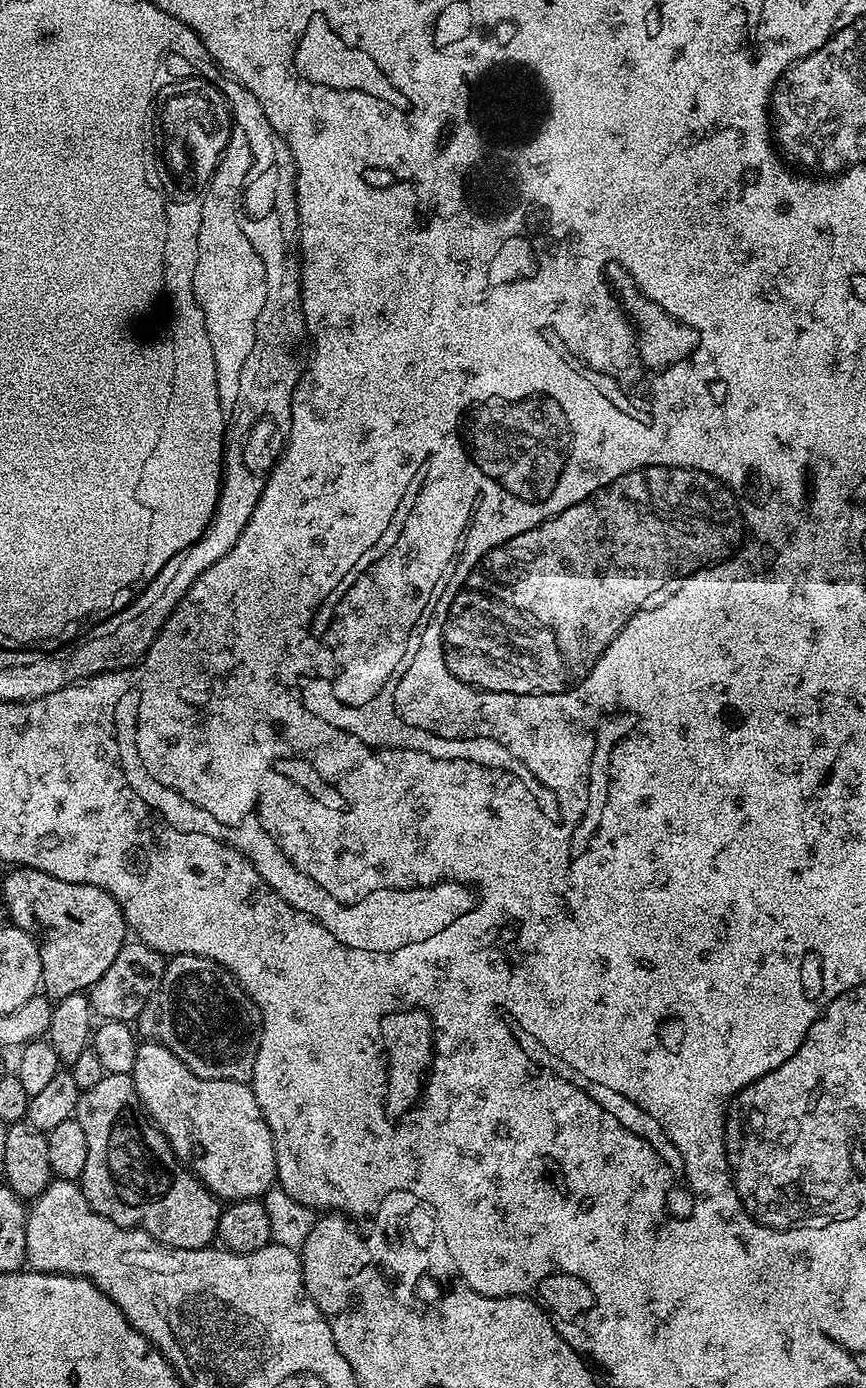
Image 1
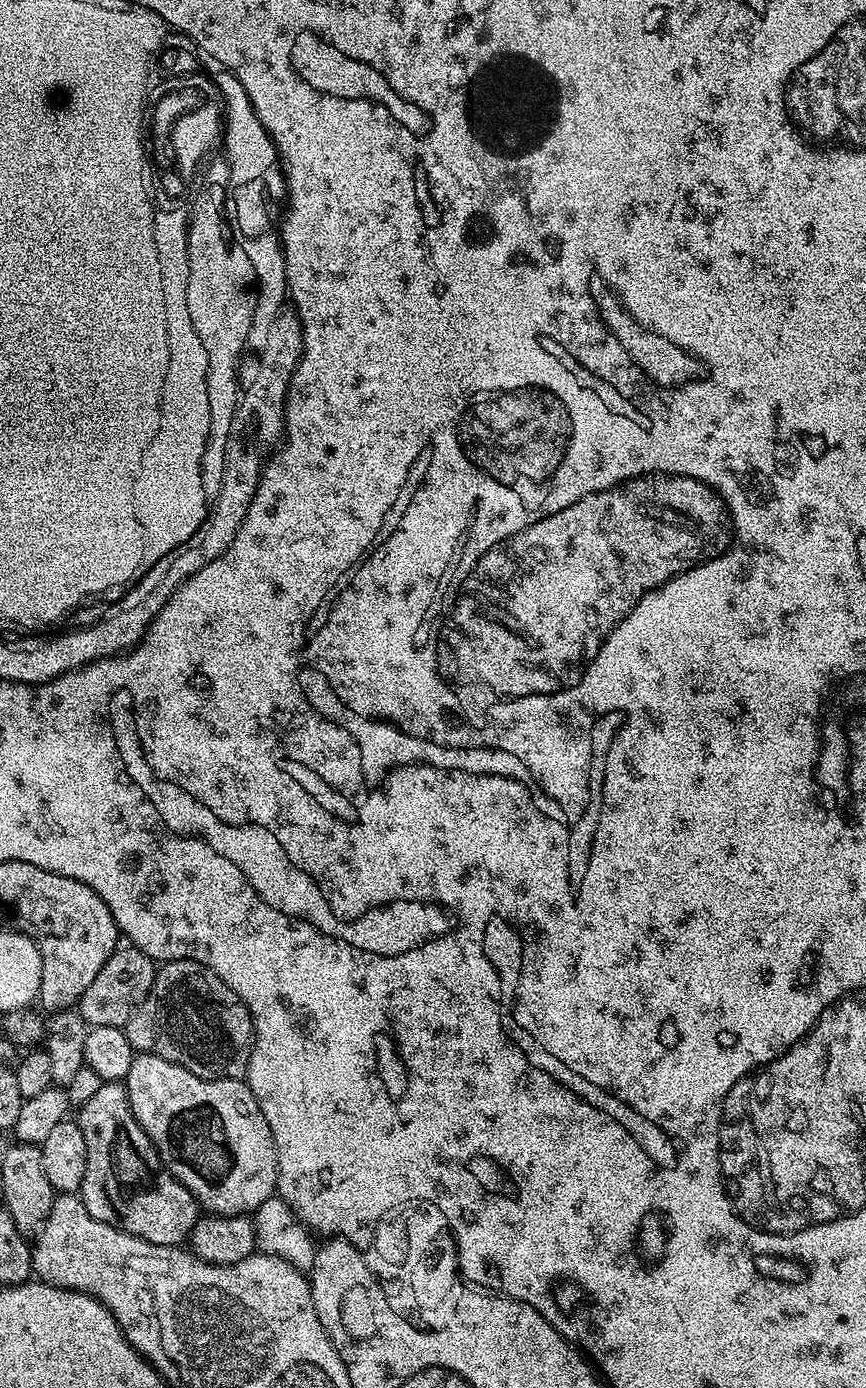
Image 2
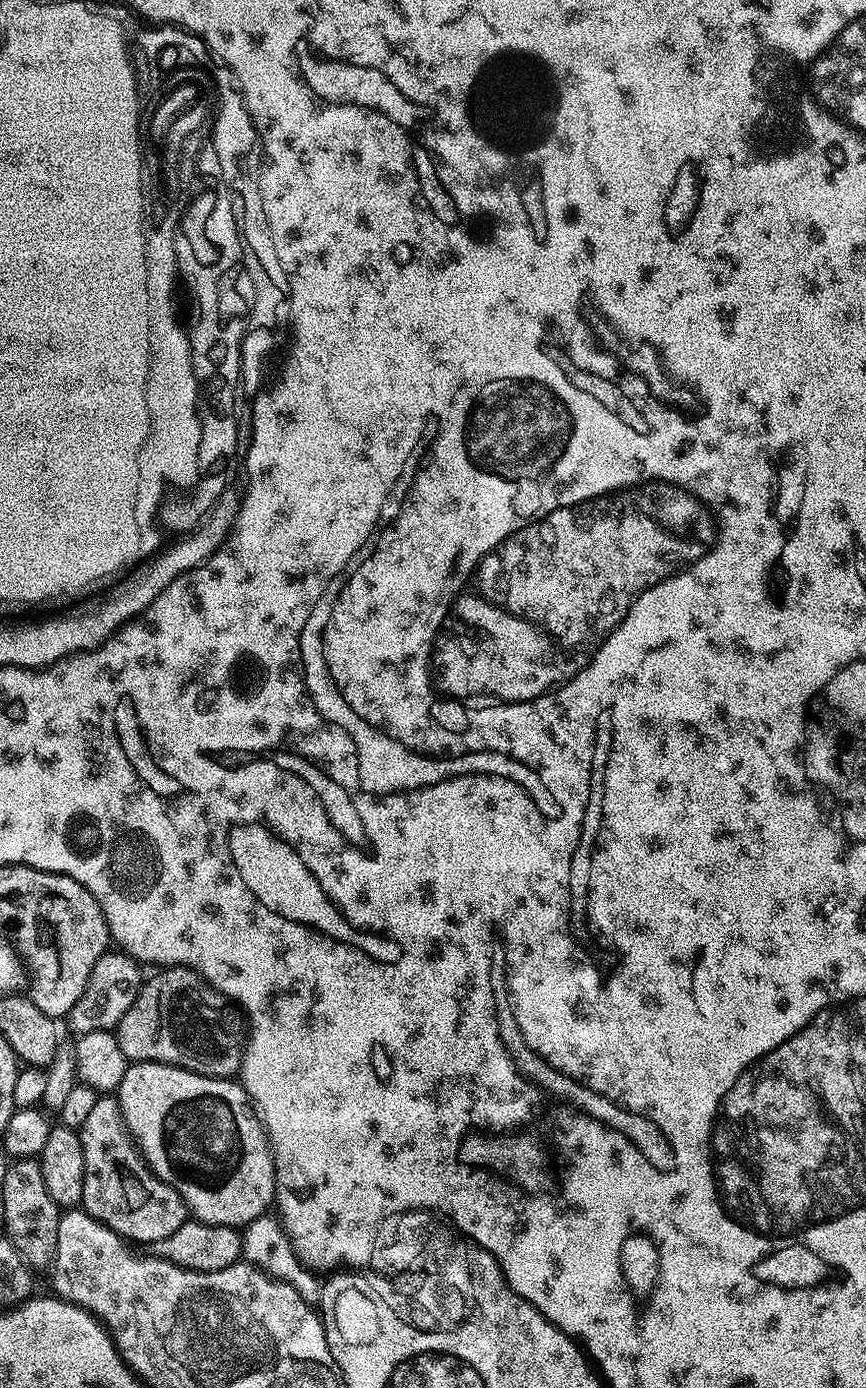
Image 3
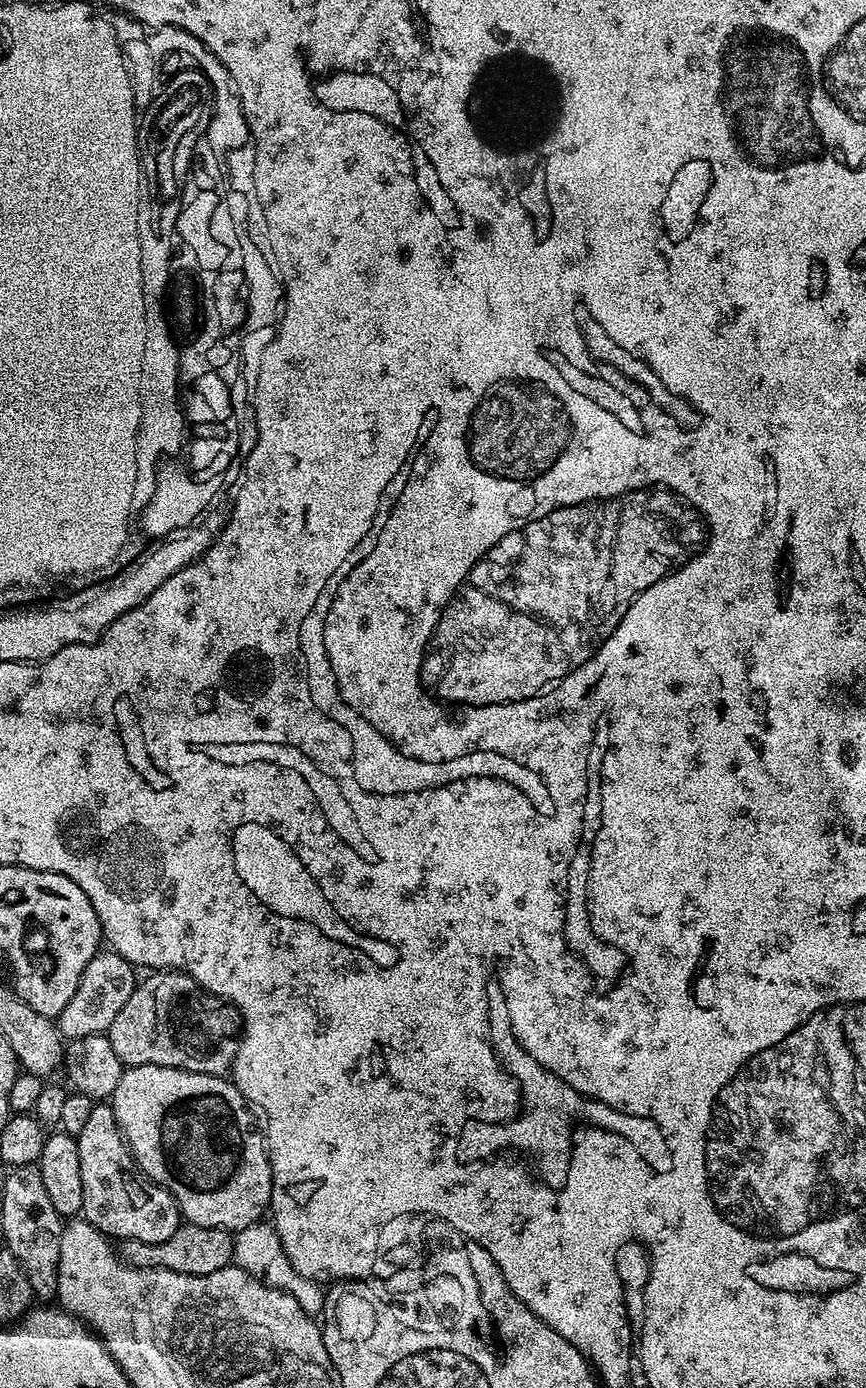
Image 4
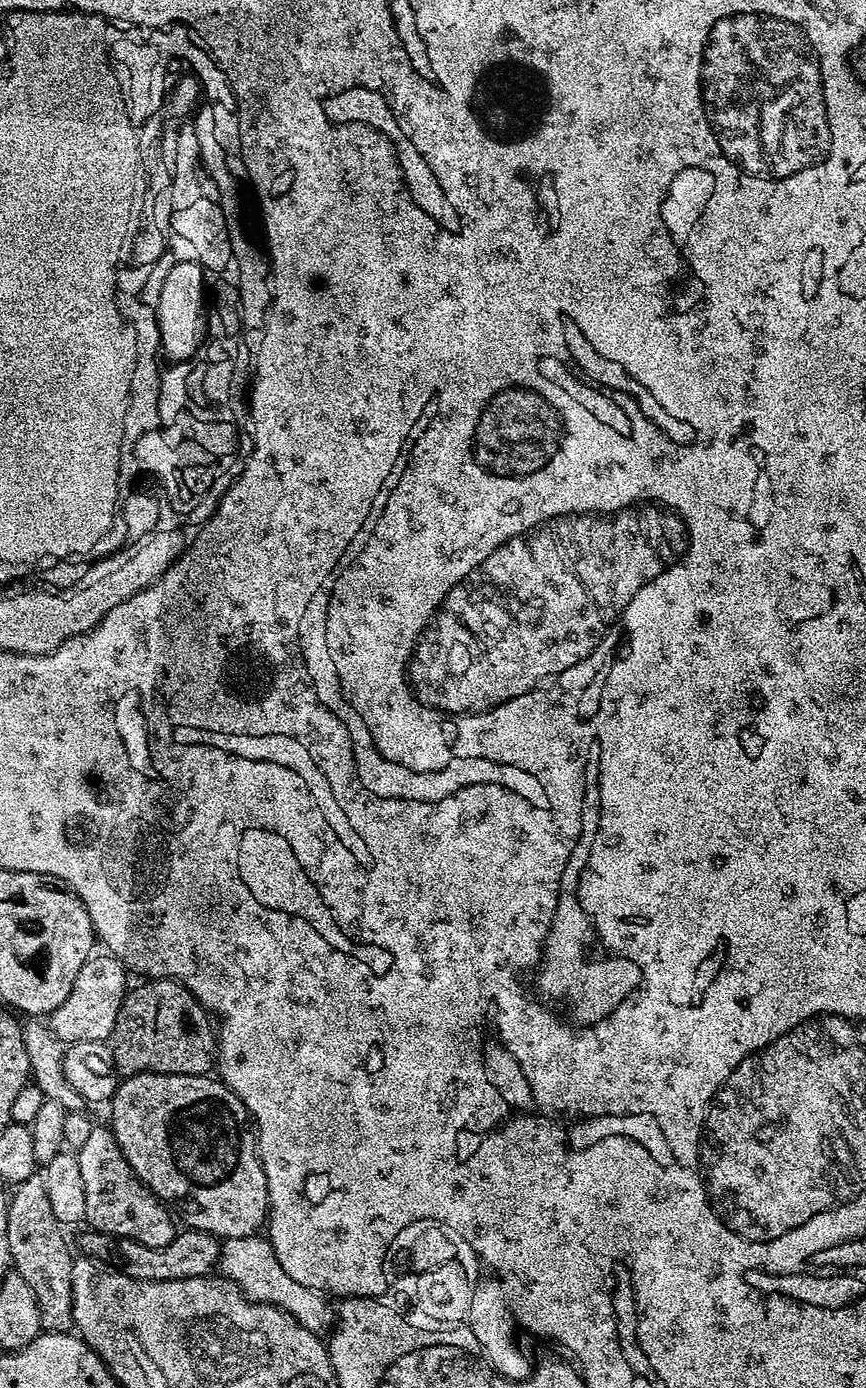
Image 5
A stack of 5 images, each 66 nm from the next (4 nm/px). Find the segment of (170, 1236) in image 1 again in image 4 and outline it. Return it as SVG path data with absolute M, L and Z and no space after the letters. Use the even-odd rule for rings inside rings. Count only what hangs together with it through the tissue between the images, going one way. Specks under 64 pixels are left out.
M93 1103L82 1134L75 1138L78 1163L82 1166L83 1219L105 1236L120 1239L120 1242L137 1240L161 1244L180 1228L182 1217L175 1198L138 1167L120 1133L111 1103Z

